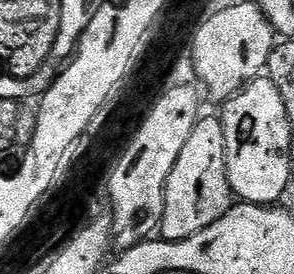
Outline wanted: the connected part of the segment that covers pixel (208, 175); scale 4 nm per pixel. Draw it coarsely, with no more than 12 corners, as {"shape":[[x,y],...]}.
{"shape":[[200,118],[164,188],[164,240],[201,234],[233,203],[225,126]]}

